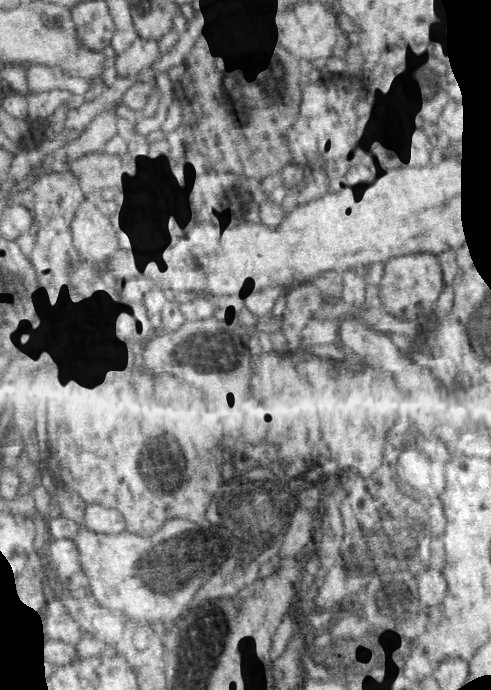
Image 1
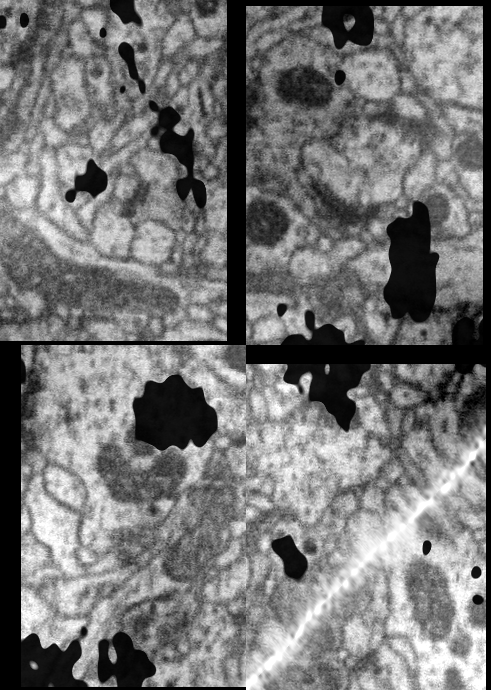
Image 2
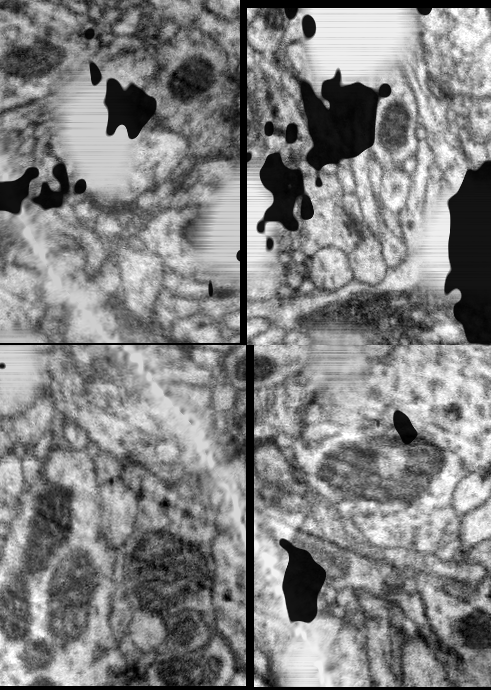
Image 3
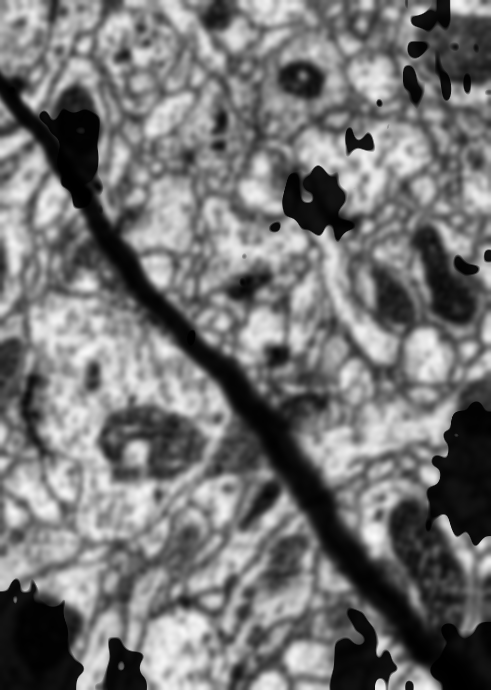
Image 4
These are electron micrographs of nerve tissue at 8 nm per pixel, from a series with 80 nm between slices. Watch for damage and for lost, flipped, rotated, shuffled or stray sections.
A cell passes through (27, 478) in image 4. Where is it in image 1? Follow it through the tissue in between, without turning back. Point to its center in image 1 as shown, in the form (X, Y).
(150, 578)

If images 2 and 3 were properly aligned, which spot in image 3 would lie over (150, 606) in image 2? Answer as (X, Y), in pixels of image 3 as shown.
(368, 605)

